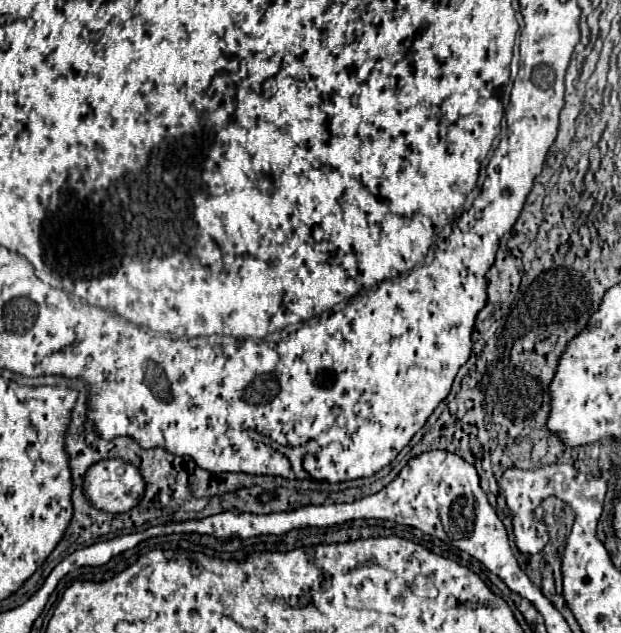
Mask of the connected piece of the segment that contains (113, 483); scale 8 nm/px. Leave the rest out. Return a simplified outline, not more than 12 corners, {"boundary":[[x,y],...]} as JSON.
{"boundary":[[105,459],[87,469],[83,493],[95,509],[125,513],[141,501],[135,465]]}

